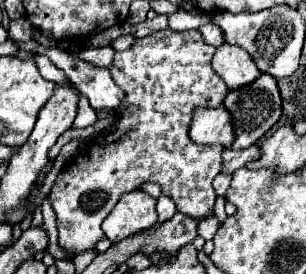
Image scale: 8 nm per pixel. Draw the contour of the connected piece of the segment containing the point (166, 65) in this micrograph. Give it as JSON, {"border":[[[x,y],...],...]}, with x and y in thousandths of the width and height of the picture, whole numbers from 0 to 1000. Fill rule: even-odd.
{"border":[[[529,106],[484,135],[444,142],[412,186],[392,186],[373,201],[373,223],[359,237],[359,266],[373,296],[405,318],[412,354],[399,361],[399,383],[379,398],[379,471],[353,493],[294,507],[268,529],[261,558],[190,631],[170,697],[157,712],[170,763],[183,777],[183,821],[190,821],[190,880],[203,909],[222,916],[222,931],[248,931],[275,909],[301,909],[314,880],[340,865],[333,807],[353,792],[353,777],[373,763],[386,726],[405,704],[458,690],[471,668],[516,668],[529,682],[529,704],[562,719],[575,741],[575,763],[601,785],[634,792],[641,807],[680,792],[699,763],[706,704],[693,690],[693,653],[725,624],[725,529],[634,529],[621,515],[614,471],[627,442],[627,398],[641,391],[712,391],[725,383],[745,318],[739,303],[699,266],[693,252],[693,208],[699,172],[686,172],[654,113],[562,113]]]}

